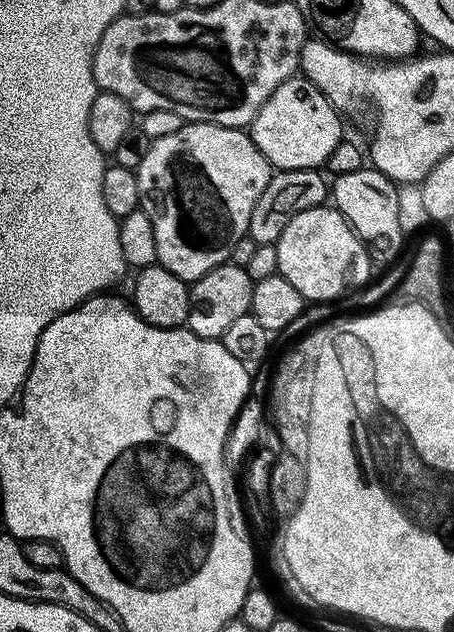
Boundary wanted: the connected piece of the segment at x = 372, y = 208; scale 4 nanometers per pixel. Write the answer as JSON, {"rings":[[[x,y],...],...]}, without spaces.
{"rings":[[[371,165],[337,175],[330,183],[331,202],[365,244],[377,268],[390,266],[404,247],[406,233],[399,221],[399,193],[400,187]]]}

